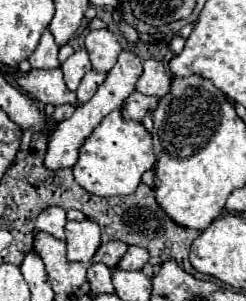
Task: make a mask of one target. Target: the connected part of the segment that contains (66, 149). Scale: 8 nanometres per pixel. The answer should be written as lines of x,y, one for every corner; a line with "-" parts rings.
122,51
120,57
118,57
118,63
108,71
104,83
98,87
98,91
94,93
94,97
92,97
90,101
86,101
84,105
80,105
70,119
58,123
56,131
52,133
52,137
50,137
50,141
48,141
48,155
46,155
46,159
44,159
46,167
52,169
52,171
66,169
66,167
74,167
82,143
90,137
90,133
94,131
94,127
96,127
108,113
112,113
114,109
122,107
122,103
132,95
132,91
134,91
134,87
136,87
136,81
140,79
140,75
142,75
142,59
140,59
134,51

